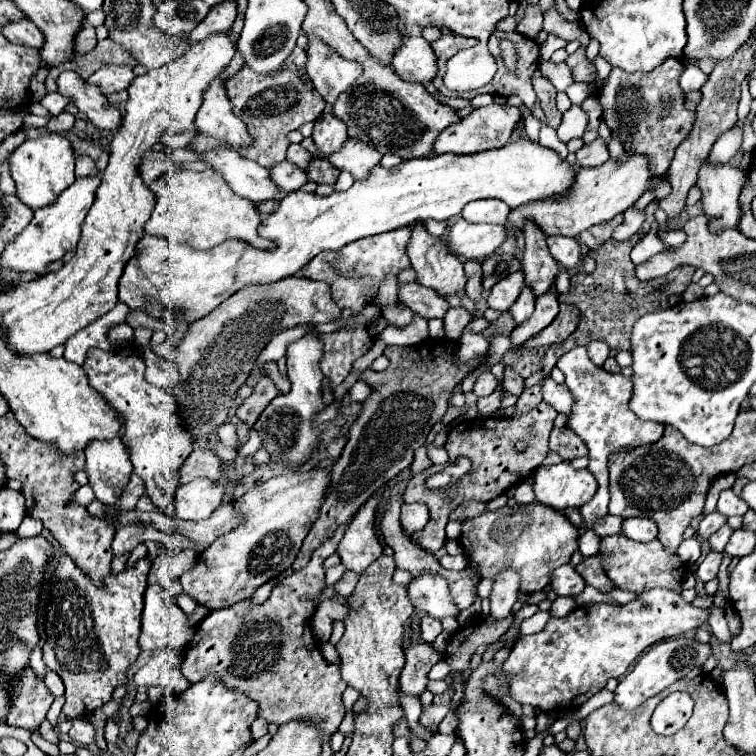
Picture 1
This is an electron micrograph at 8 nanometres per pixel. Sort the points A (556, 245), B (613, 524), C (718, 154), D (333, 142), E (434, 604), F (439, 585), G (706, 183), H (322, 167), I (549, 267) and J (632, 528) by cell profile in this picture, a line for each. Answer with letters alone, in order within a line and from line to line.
A
B
C
D
E F
G
H
I
J

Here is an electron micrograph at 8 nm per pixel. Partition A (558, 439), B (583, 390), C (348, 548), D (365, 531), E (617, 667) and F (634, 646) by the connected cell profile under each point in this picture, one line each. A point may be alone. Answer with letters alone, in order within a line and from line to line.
A
B
C D
E F

